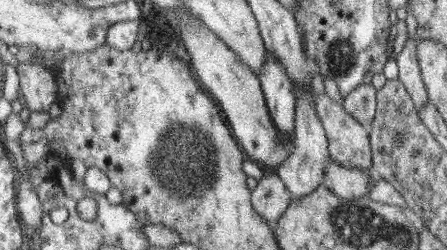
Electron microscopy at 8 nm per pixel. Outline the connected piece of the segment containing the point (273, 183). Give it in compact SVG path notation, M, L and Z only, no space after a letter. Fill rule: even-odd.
M277 175L260 179L251 193L253 209L267 222L277 222L291 200L291 194Z

